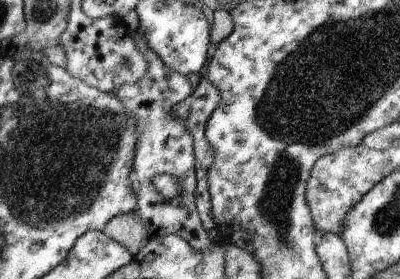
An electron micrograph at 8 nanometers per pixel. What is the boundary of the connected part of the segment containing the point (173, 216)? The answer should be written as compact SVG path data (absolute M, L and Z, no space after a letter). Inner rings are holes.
M136 34L136 41L142 53L146 53L150 61L150 73L138 83L126 83L118 97L126 105L126 109L138 119L138 153L136 159L136 177L139 188L140 213L152 237L164 237L170 234L182 235L188 243L198 251L206 253L215 246L210 231L202 221L198 207L198 172L197 156L195 155L194 135L188 125L174 115L178 103L182 103L194 93L196 85L187 75L177 72L166 65L156 51L146 43L144 35ZM158 175L177 176L182 187L182 195L170 199L158 188Z

